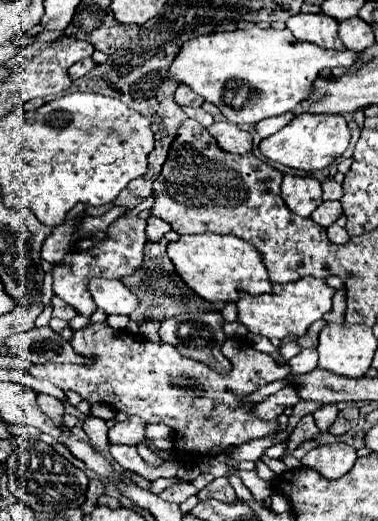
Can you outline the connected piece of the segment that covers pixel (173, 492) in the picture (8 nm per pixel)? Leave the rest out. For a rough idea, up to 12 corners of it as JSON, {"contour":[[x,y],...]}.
{"contour":[[175,483],[161,491],[159,497],[181,505],[197,495],[193,483]]}

